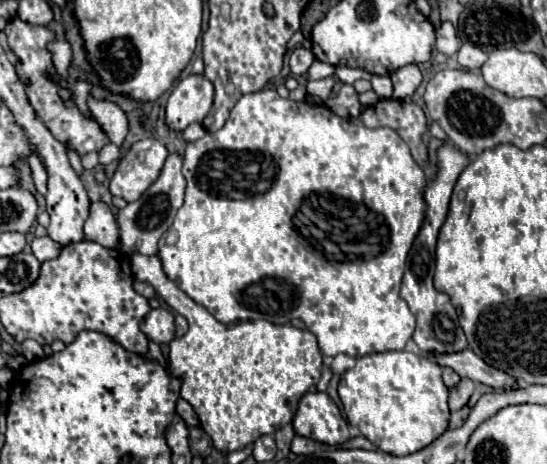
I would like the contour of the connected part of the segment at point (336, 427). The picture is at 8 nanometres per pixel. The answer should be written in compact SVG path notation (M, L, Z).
M316 389L304 393L298 401L292 425L298 435L326 445L340 445L350 439L348 423L338 405L328 397L328 393Z

